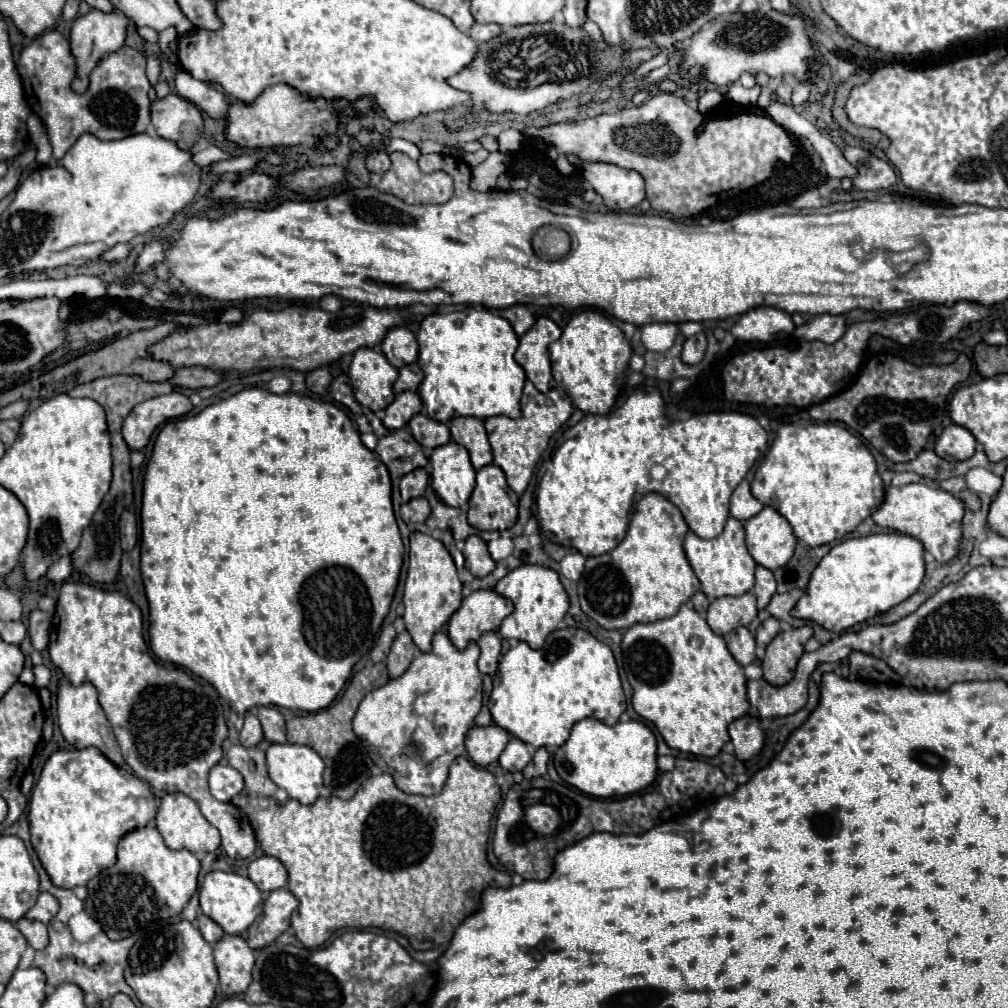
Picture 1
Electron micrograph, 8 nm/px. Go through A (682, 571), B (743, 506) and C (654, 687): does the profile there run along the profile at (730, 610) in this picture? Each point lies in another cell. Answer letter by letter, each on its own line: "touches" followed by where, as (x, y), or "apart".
A: apart
B: apart
C: touches (711, 628)

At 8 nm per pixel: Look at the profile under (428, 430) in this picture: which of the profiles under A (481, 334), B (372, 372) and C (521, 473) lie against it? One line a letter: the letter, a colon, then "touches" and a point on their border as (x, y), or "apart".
A: touches (433, 419)
B: apart
C: apart

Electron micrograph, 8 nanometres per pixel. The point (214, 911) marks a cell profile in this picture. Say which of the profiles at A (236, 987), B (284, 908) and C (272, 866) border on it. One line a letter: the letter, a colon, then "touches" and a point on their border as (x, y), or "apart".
A: touches (235, 934)
B: touches (257, 917)
C: touches (255, 885)

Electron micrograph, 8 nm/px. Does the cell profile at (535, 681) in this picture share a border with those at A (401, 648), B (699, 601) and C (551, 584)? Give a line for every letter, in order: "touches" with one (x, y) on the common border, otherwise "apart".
A: apart
B: apart
C: touches (541, 645)

